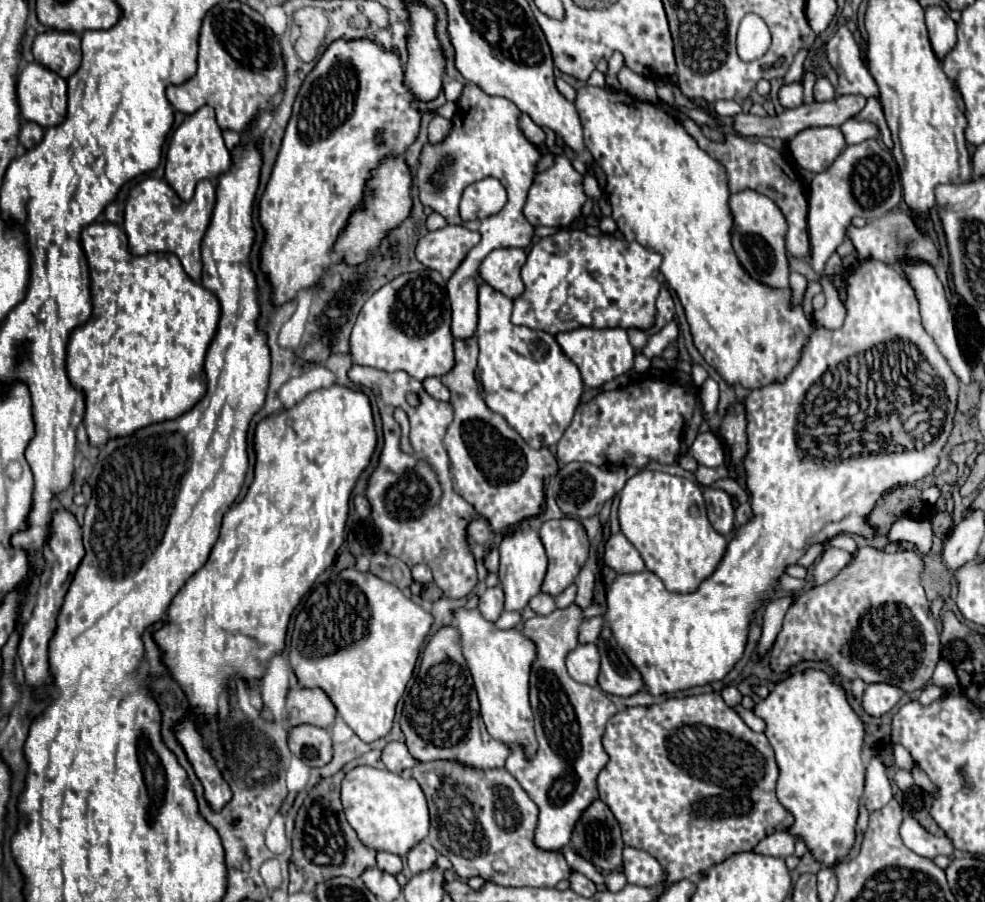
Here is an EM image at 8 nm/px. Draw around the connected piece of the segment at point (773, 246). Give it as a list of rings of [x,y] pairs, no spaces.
[[[742,190],[730,196],[730,210],[734,214],[732,246],[738,254],[740,264],[748,270],[752,278],[774,288],[786,288],[790,276],[790,264],[786,258],[788,224],[780,208],[754,190]]]

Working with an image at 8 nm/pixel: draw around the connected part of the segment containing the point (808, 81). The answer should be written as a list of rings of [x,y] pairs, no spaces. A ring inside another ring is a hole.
[[[808,70],[808,72],[804,72],[804,78],[802,78],[802,82],[804,82],[804,102],[812,102],[812,86],[814,86],[814,82],[816,82],[816,74],[812,72],[812,70]]]

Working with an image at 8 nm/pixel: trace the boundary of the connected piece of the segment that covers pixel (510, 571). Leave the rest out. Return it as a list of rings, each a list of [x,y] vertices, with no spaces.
[[[528,526],[516,528],[512,532],[508,532],[504,536],[504,540],[500,542],[500,584],[504,590],[504,610],[508,612],[518,612],[522,608],[528,606],[530,598],[536,596],[540,592],[544,574],[546,574],[546,554],[544,554],[544,546],[540,542],[538,532],[534,532]]]

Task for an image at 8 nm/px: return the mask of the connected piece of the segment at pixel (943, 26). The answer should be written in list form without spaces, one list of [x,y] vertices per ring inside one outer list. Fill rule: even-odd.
[[[938,6],[926,10],[926,26],[930,34],[930,44],[938,60],[944,60],[946,54],[956,46],[956,22]]]

